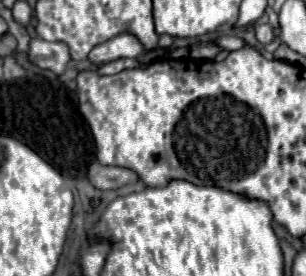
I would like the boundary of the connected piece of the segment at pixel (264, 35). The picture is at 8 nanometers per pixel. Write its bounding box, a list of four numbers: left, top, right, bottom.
[254,23,274,45]

